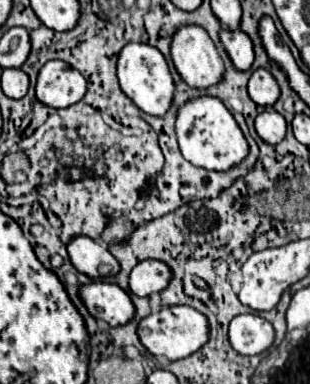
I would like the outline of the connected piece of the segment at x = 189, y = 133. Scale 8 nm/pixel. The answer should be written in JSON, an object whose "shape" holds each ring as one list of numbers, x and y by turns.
{"shape":[[197,97,187,101,179,109,175,129,183,157,197,167,209,171,229,171,249,155,249,143,245,141,237,121,217,97]]}

